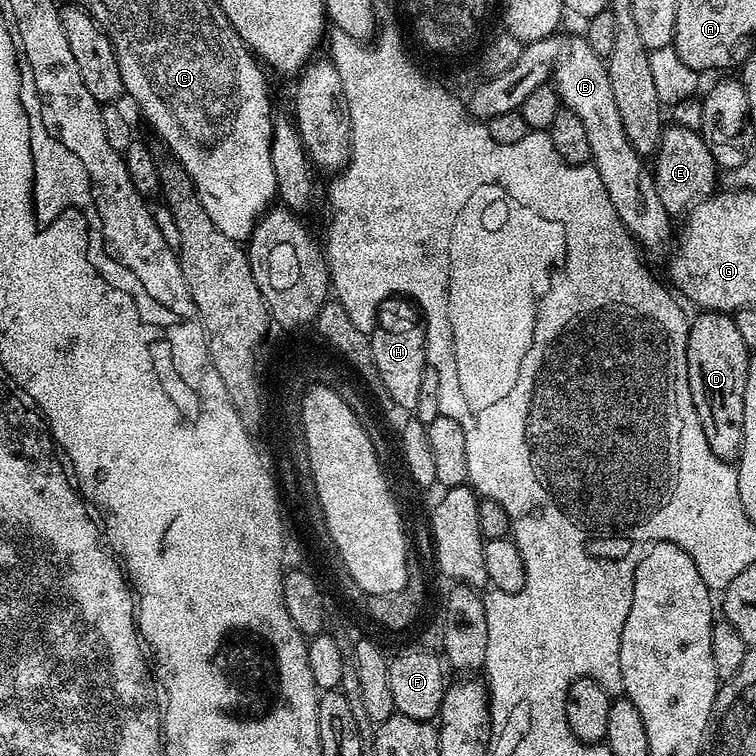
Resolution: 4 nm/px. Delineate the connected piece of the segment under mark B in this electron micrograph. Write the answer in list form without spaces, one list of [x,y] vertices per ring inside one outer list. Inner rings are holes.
[[[580,36],[573,41],[570,40],[566,55],[556,71],[553,72],[553,83],[556,92],[560,96],[563,107],[571,110],[583,122],[586,131],[586,138],[589,139],[591,150],[591,164],[598,170],[599,177],[602,178],[602,184],[607,190],[611,205],[614,206],[618,218],[626,226],[631,235],[638,241],[641,249],[656,252],[666,243],[672,232],[672,217],[669,215],[662,200],[658,196],[655,177],[651,171],[644,166],[645,161],[640,157],[626,138],[622,127],[622,120],[619,117],[618,106],[615,105],[614,92],[610,87],[608,68],[603,57],[594,54],[585,37]]]

